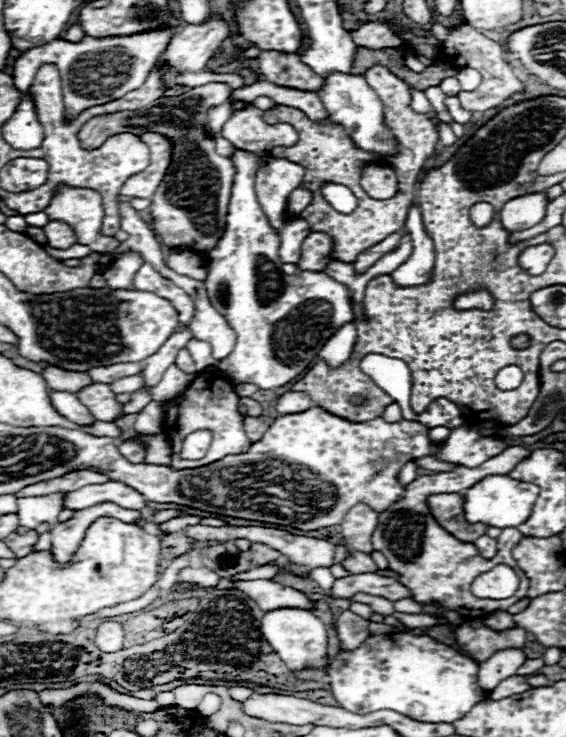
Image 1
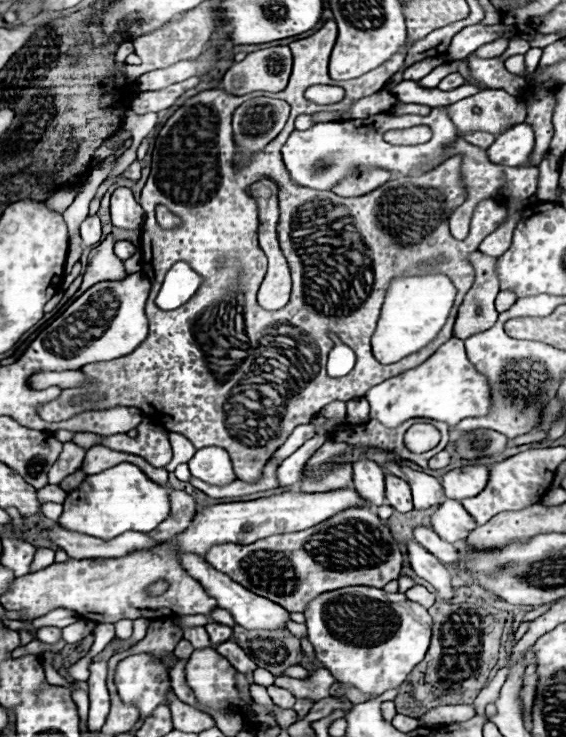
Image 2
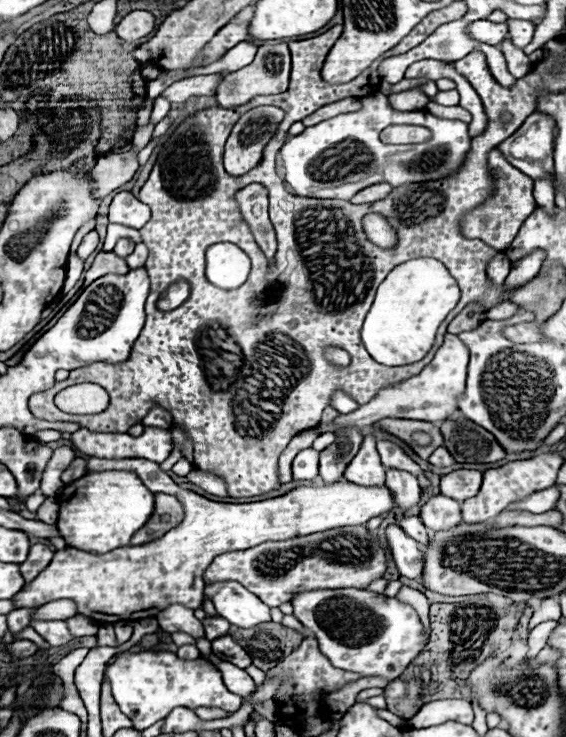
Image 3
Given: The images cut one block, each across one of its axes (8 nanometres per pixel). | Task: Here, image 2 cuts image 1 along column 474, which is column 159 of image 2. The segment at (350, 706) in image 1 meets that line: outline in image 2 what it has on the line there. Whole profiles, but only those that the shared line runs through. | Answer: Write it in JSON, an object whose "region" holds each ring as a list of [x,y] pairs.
{"region":[[[146,654],[124,658],[116,668],[116,688],[126,704],[136,704],[140,720],[146,720],[156,706],[168,704],[166,692],[170,690],[168,668],[154,662]]]}

